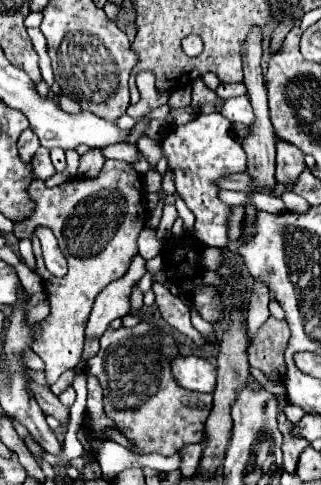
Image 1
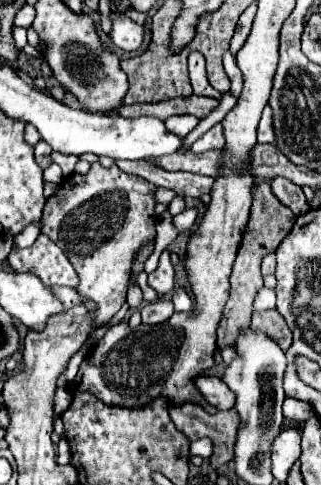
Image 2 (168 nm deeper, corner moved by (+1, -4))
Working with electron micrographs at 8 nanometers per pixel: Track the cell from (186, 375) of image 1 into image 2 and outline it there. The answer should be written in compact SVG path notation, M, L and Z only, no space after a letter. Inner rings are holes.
M201 374L201 376L197 376L197 378L193 380L193 384L195 384L195 388L203 394L203 398L205 398L211 406L215 406L217 410L229 410L229 408L233 408L235 396L231 396L231 390L227 388L227 384L223 384L221 378Z

